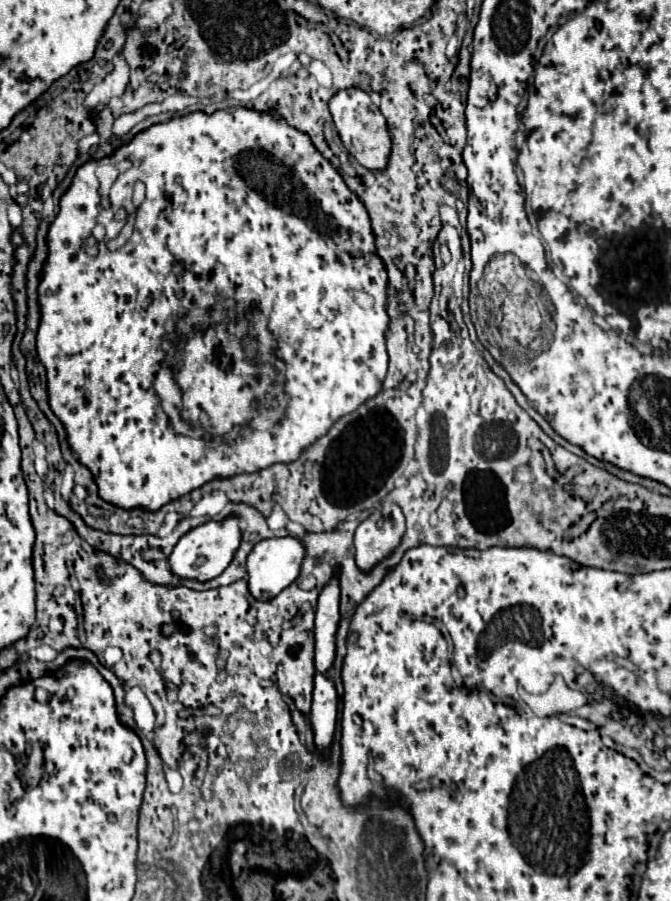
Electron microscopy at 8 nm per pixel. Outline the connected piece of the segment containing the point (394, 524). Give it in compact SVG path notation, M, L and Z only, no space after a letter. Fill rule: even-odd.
M383 505L355 531L355 563L363 573L389 557L405 535L405 517L397 505Z

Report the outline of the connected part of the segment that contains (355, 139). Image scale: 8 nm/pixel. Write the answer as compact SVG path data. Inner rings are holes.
M353 87L353 89L339 91L331 99L329 107L331 107L331 115L335 121L337 133L341 137L341 143L351 153L351 157L355 157L363 167L371 171L385 171L391 155L391 133L387 129L387 121L379 111L379 107L371 103L371 97L365 91Z

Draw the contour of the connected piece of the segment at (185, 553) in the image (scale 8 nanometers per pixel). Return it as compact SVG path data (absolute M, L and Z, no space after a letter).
M229 517L223 523L209 521L205 525L191 529L189 533L185 533L179 539L179 543L175 545L167 563L173 571L173 575L177 575L181 579L211 581L225 571L225 567L231 563L239 545L241 545L241 531L239 531L239 525L237 525L237 517Z

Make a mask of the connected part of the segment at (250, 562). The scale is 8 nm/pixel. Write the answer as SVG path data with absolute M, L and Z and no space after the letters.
M279 537L279 539L265 539L259 541L247 557L247 585L249 593L257 601L269 601L277 597L285 587L289 587L299 573L301 561L305 557L305 547L299 539L293 537Z

